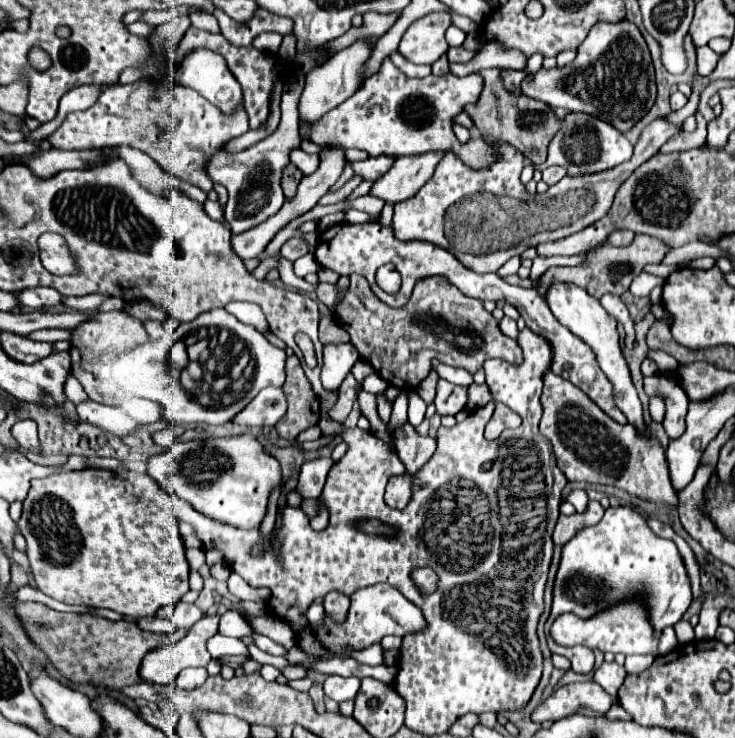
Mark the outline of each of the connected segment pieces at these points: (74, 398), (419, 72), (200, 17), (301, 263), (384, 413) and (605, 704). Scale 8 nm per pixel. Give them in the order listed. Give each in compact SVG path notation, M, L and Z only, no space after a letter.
M68 378L68 380L66 380L66 398L68 398L68 402L72 402L74 406L88 400L86 392L80 388L80 384L78 384L76 378Z
M396 50L394 54L390 54L390 58L392 58L392 62L394 62L406 76L410 76L410 78L424 78L428 76L428 74L432 74L432 68L430 68L429 65L412 64L412 62L404 60L398 50Z
M196 12L190 16L194 28L200 28L200 30L208 30L212 34L218 34L220 32L220 26L216 22L216 16L214 14L208 14L208 12Z
M306 254L306 256L302 256L302 258L298 258L296 262L294 262L294 272L298 274L298 276L306 276L306 274L310 274L310 272L316 272L318 270L318 262L316 262L316 258L314 258L314 254Z
M378 394L376 398L378 398L378 416L382 422L388 425L390 414L392 414L392 404L384 398L384 394Z
M594 680L582 684L568 684L558 688L548 700L544 700L532 714L534 722L562 720L572 716L580 706L590 706L596 712L606 714L612 706L612 696Z

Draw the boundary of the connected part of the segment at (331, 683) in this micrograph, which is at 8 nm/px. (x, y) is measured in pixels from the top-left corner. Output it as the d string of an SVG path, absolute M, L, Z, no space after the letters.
M328 676L324 682L324 692L336 702L350 700L358 694L360 678L342 678L342 676Z

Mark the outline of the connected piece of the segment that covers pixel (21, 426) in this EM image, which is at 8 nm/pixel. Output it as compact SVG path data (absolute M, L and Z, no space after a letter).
M20 420L14 424L12 428L12 436L18 440L18 444L24 450L30 452L40 452L40 440L38 440L38 432L36 432L36 422L32 420Z

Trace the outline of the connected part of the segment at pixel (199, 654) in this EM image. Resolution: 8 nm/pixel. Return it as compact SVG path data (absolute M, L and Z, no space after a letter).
M202 616L204 620L198 620L190 632L178 640L176 644L170 644L170 646L160 646L158 650L152 650L144 656L144 662L142 662L142 668L140 668L140 674L144 680L152 682L152 684L174 684L174 680L178 678L178 674L184 670L184 668L190 668L190 666L206 666L212 656L210 652L206 650L206 642L208 638L212 638L214 634L218 634L218 622L220 622L220 616Z

